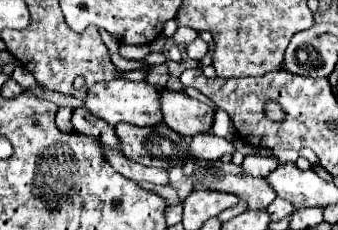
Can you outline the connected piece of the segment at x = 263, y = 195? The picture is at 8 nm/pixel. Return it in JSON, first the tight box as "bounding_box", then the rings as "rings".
{"bounding_box":[220,164,276,210],"rings":[[[222,164],[222,178],[220,178],[220,192],[236,194],[240,200],[248,204],[248,208],[262,210],[274,202],[276,192],[270,188],[266,178],[250,176],[244,172],[242,166]]]}

